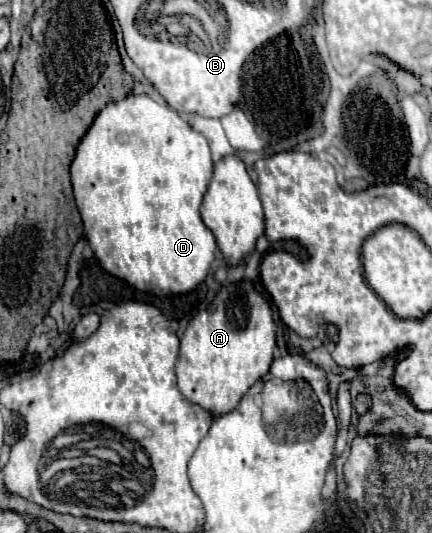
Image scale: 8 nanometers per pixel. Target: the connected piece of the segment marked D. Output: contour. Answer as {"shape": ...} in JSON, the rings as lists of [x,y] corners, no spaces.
{"shape":[[[136,94],[108,104],[78,144],[70,168],[84,232],[102,268],[156,298],[186,294],[198,288],[206,280],[216,254],[216,240],[198,212],[212,178],[212,166],[206,138],[194,132],[170,106]]]}

